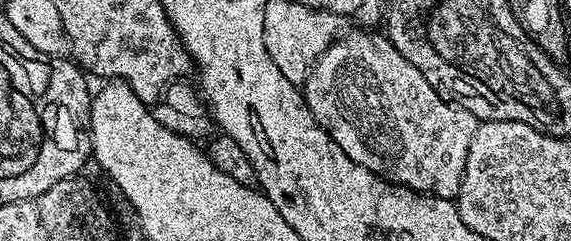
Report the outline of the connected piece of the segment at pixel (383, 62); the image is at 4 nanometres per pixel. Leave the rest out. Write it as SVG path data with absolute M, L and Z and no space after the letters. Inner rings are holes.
M355 28L352 34L336 38L317 59L302 87L309 112L349 160L384 175L394 185L454 199L480 119L448 101L387 37L375 33L379 32Z

